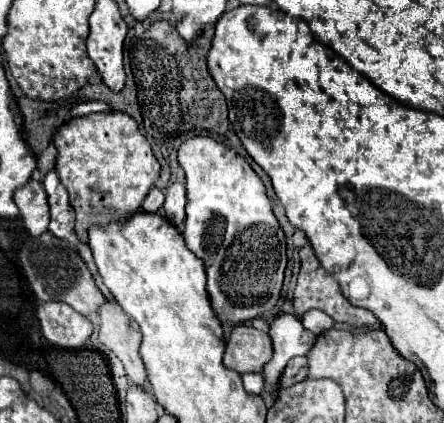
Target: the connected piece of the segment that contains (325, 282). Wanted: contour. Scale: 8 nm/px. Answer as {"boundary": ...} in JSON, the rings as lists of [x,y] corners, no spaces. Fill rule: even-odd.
{"boundary":[[[310,244],[302,246],[300,248],[300,274],[298,274],[298,286],[294,290],[294,310],[298,316],[302,316],[304,312],[308,312],[310,308],[318,308],[318,310],[324,310],[326,314],[330,314],[336,322],[348,322],[348,324],[358,324],[358,326],[366,326],[366,324],[374,324],[376,322],[376,316],[366,310],[366,308],[358,308],[358,306],[352,306],[340,292],[340,286],[338,282],[334,280],[332,274],[328,274],[322,264],[318,262],[314,250]]]}

